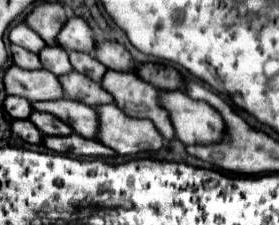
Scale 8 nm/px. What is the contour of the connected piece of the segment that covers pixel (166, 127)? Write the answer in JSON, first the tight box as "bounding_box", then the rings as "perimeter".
{"bounding_box":[101,70,175,140],"perimeter":[[[109,70],[101,82],[115,96],[115,104],[133,118],[149,118],[165,140],[175,136],[169,112],[159,104],[159,90],[133,72]]]}

